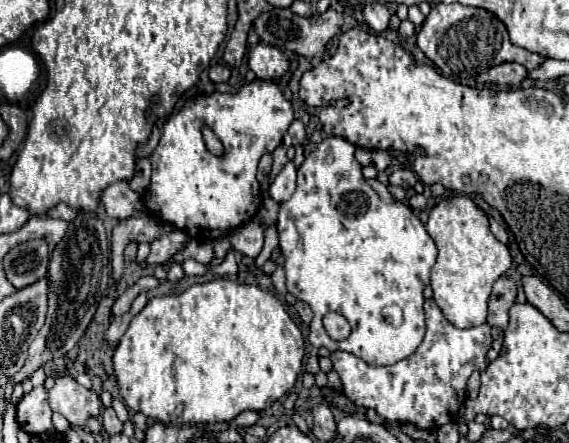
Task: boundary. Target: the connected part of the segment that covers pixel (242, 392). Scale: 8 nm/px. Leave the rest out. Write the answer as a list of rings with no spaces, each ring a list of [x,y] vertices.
[[[218,278],[206,284],[194,284],[192,288],[188,288],[186,292],[178,294],[178,296],[156,296],[152,298],[144,310],[130,322],[126,334],[122,336],[122,340],[118,342],[114,354],[114,374],[120,386],[120,394],[126,402],[128,408],[132,408],[134,412],[142,412],[148,418],[160,420],[164,424],[210,424],[210,422],[232,422],[240,412],[244,410],[264,410],[268,406],[272,406],[276,400],[280,400],[282,396],[290,394],[290,390],[294,388],[294,382],[302,370],[302,360],[304,360],[304,340],[300,330],[296,328],[296,324],[290,320],[290,316],[286,314],[282,302],[270,292],[270,290],[262,290],[254,284],[238,284],[234,280],[228,278]]]

